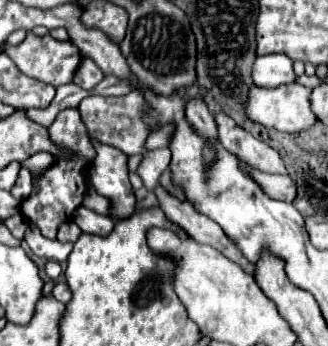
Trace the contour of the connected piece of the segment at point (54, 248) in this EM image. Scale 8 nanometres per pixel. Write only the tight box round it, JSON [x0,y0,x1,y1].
[23,223,74,263]

